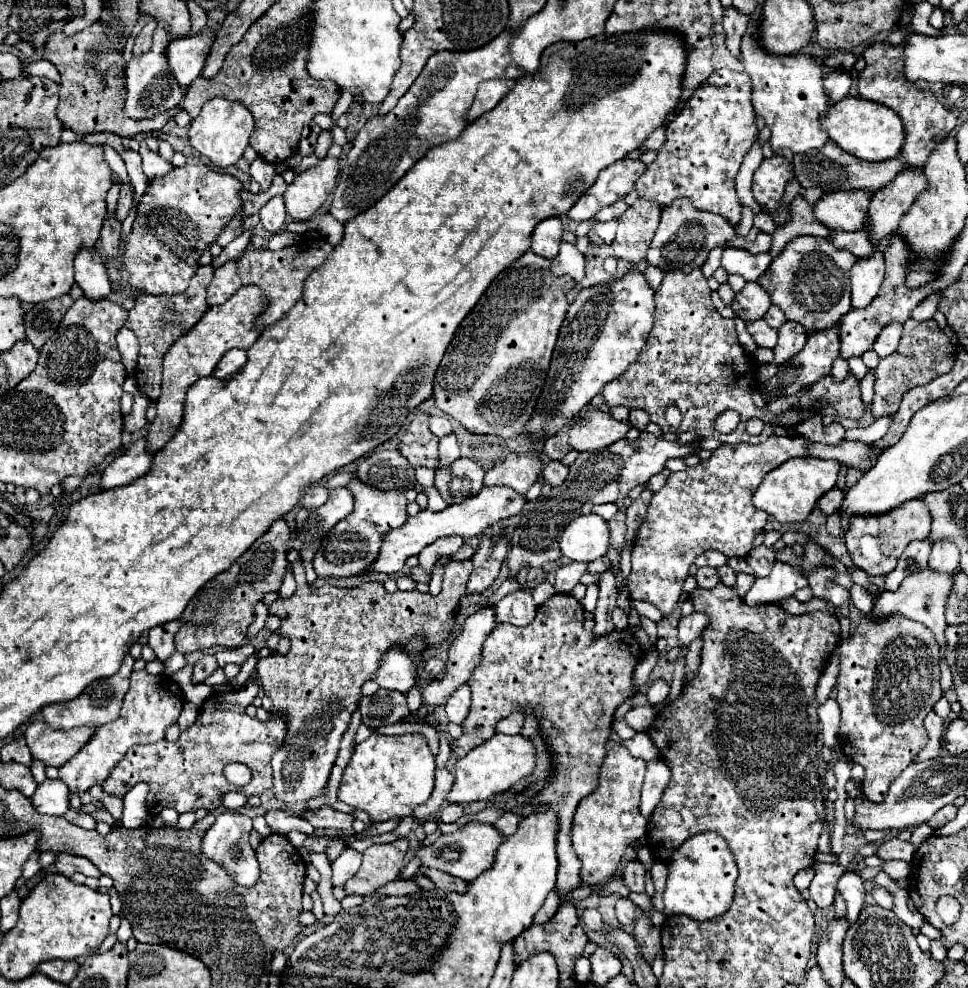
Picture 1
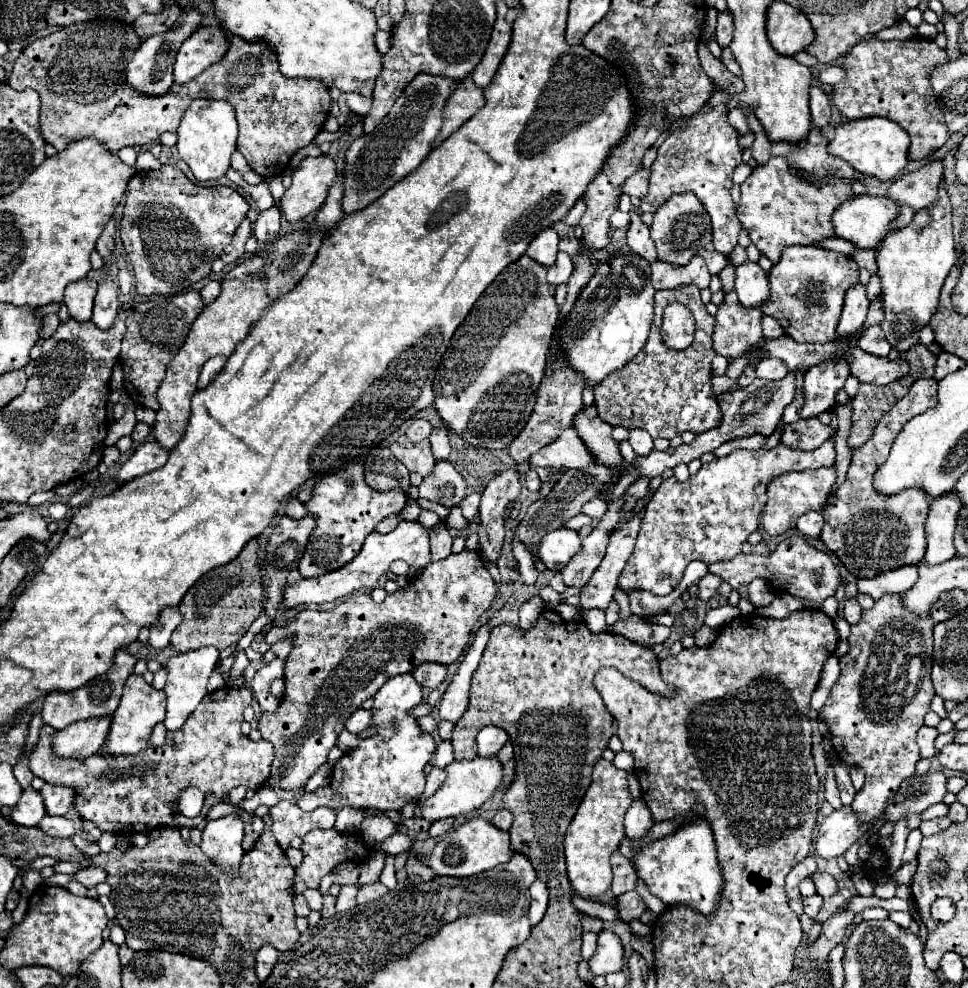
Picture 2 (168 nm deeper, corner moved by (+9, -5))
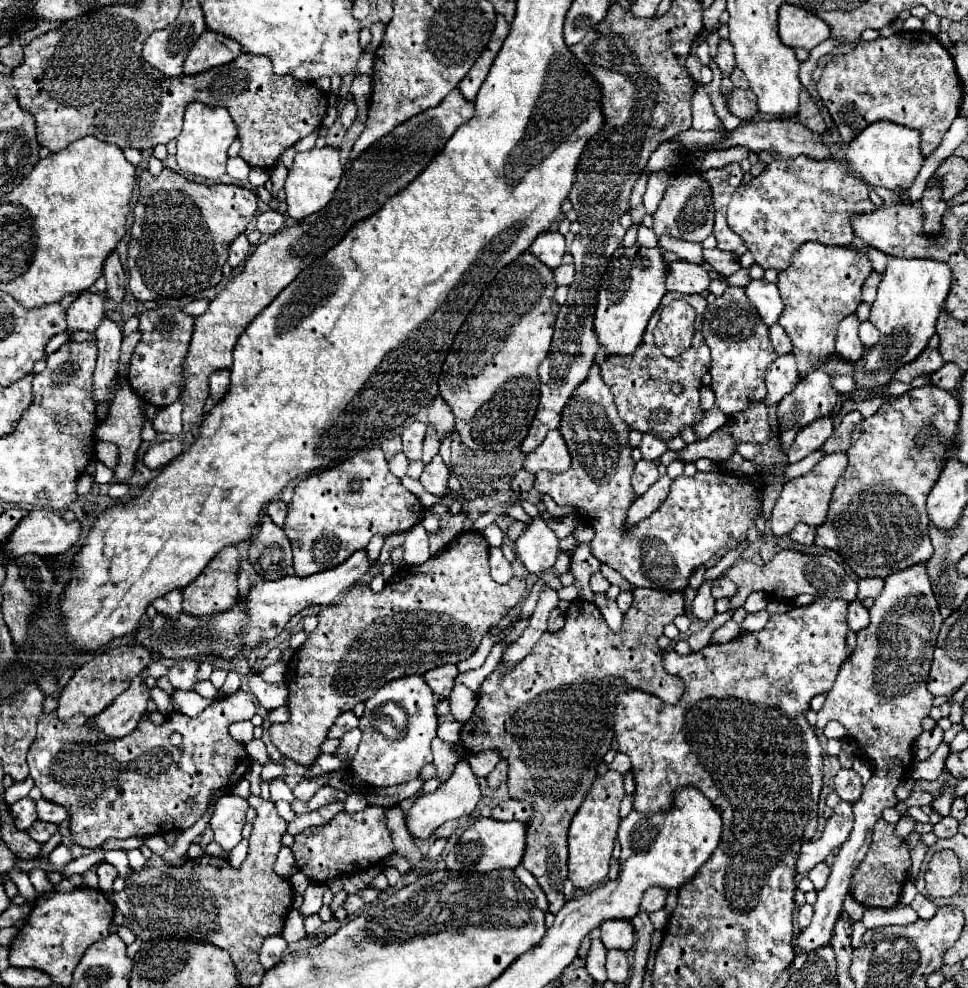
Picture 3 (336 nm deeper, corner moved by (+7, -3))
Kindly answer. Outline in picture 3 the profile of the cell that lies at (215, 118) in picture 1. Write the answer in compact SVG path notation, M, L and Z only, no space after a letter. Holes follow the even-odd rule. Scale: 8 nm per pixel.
M192 102L188 104L184 114L184 130L176 140L178 140L176 160L182 172L218 180L226 172L226 160L228 160L226 152L228 152L228 146L236 140L236 124L230 118L226 108L222 106L212 108L202 102Z

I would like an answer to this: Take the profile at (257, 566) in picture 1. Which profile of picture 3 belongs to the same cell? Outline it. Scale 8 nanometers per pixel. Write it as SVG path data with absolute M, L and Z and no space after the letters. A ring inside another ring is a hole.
M234 546L224 548L218 552L212 562L204 568L204 572L190 582L184 590L184 612L190 616L210 616L210 614L222 614L222 610L228 610L238 602L238 570L240 570L240 554Z

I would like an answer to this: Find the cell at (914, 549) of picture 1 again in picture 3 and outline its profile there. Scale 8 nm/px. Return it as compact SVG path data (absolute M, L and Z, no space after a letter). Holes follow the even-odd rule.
M864 578L858 582L858 600L862 598L878 598L882 592L884 580L882 578Z

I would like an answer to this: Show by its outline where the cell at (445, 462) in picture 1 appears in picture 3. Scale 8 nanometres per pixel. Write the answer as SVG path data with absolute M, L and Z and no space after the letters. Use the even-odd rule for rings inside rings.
M440 396L432 402L428 418L430 418L430 424L434 424L440 440L444 440L446 436L452 434L452 430L454 430L454 414Z

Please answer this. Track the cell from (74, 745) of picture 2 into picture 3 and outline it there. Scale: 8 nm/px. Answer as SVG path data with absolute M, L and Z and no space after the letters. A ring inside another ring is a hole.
M144 674L134 678L130 688L114 700L114 706L102 710L102 714L94 718L94 730L108 738L124 738L136 728L140 714L146 710L146 702L150 700L150 690L144 684L144 678Z

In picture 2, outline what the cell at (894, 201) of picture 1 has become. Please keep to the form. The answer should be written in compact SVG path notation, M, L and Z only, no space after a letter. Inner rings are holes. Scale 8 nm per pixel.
M934 160L922 168L918 168L912 174L906 174L898 178L890 186L890 198L898 206L912 206L914 210L922 210L928 204L932 204L938 196L940 182L944 180L944 162Z

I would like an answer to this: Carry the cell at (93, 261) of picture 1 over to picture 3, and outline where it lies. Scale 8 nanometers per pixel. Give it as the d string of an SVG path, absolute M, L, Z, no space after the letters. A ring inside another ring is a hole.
M86 290L86 292L78 294L78 298L70 304L66 314L68 314L70 332L74 332L74 330L94 332L100 318L104 316L104 300L100 294Z

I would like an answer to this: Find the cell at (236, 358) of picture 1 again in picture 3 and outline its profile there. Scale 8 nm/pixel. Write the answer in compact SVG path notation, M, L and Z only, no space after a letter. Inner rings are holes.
M214 370L214 374L210 374L210 394L204 404L206 412L228 392L228 384L230 384L230 370Z

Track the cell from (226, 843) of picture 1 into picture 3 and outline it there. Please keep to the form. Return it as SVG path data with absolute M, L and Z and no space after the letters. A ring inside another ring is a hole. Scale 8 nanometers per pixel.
M224 794L214 810L210 826L214 830L214 842L230 852L242 840L242 826L246 822L248 802L236 794Z

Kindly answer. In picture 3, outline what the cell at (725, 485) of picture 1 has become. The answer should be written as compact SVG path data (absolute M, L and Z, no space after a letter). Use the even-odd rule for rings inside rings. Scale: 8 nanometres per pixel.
M598 364L592 366L588 380L578 386L566 404L566 410L562 412L562 424L560 432L570 448L572 454L572 466L562 474L548 474L538 472L534 488L542 494L550 494L558 504L574 504L580 506L584 512L582 518L594 526L596 536L590 542L592 554L608 564L610 568L618 570L630 584L644 586L644 588L656 588L666 592L682 592L688 586L690 574L712 560L712 556L724 556L736 546L740 546L746 538L746 532L750 526L756 526L760 514L762 514L762 502L764 502L764 484L756 482L756 476L736 476L736 474L724 474L724 472L696 472L696 476L678 476L670 484L670 494L664 500L664 504L646 520L642 520L630 534L622 534L626 510L632 504L632 486L630 486L630 444L626 442L630 428L618 418L616 406L612 402L612 394L608 386L602 382Z

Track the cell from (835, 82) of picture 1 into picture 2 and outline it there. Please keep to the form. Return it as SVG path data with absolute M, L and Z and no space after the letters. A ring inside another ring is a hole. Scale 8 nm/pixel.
M818 86L810 90L810 118L816 128L824 128L830 120L830 96Z

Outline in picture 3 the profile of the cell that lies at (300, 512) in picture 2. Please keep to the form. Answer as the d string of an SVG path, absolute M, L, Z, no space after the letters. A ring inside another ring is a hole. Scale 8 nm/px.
M282 500L270 502L270 506L268 506L268 516L272 518L272 522L274 522L274 524L284 526L286 514L288 514L288 504L286 504L286 502L282 502Z

